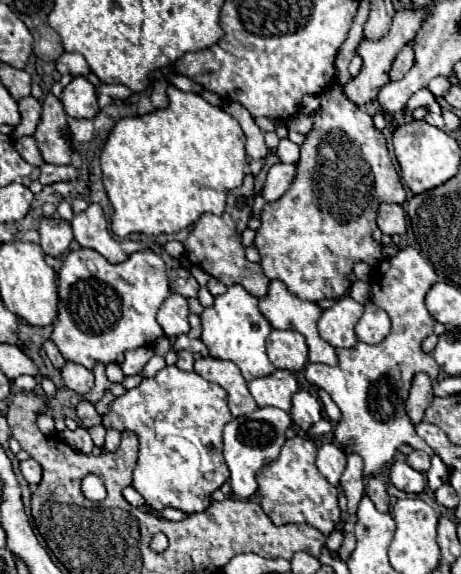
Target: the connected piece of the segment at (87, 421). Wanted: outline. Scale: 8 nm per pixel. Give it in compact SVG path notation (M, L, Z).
M81 401L77 405L77 415L83 427L93 427L93 425L101 425L101 415L97 413L95 405L91 405L89 401Z

